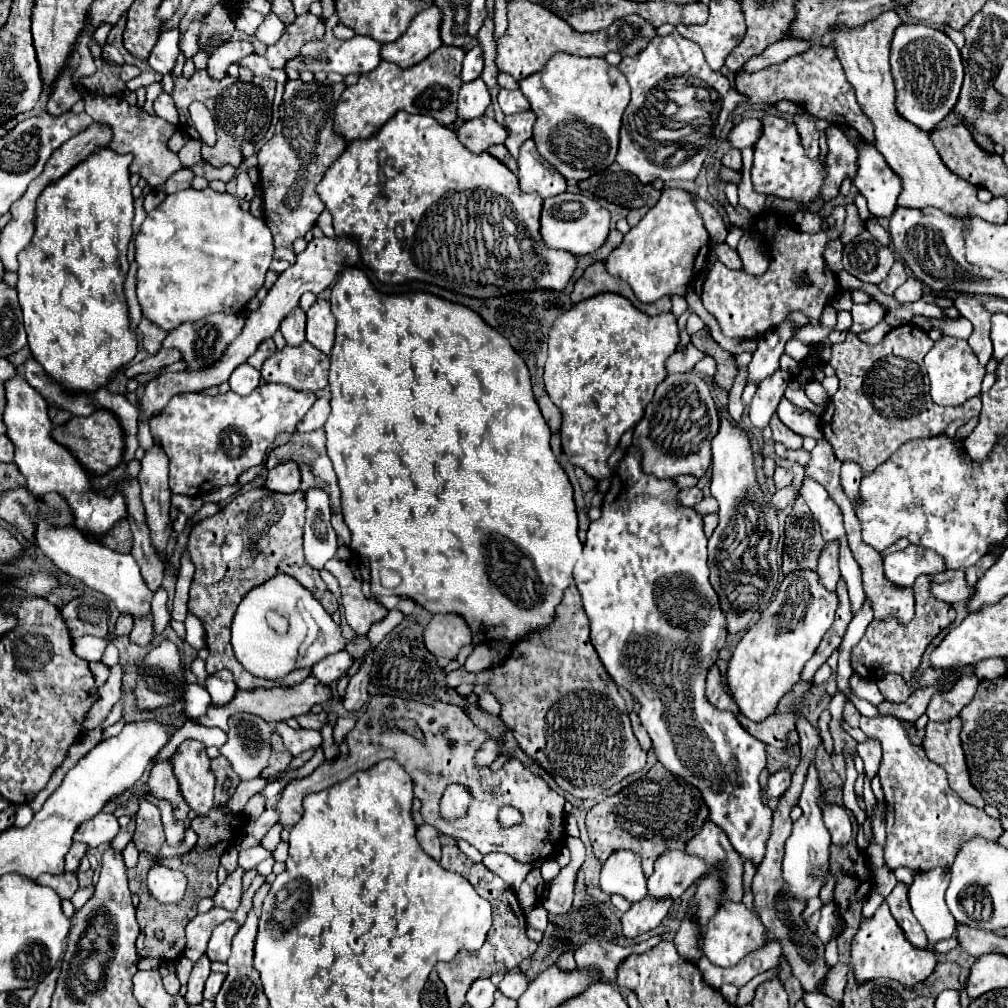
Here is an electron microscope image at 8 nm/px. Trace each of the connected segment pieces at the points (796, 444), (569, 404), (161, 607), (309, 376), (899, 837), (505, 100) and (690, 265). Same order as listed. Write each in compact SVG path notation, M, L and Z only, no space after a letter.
M772 416L772 422L770 422L770 428L772 428L772 438L780 444L784 444L786 448L800 448L802 446L802 436L794 434L790 428L786 428L778 416Z
M608 292L574 304L552 324L548 332L544 388L548 392L548 398L562 412L562 452L566 454L570 464L582 468L598 482L612 476L612 470L608 468L608 458L616 450L620 436L642 420L644 408L652 400L656 386L666 378L664 362L678 348L678 342L680 336L672 312L650 318L638 308L634 308L632 302L624 296Z
M160 588L154 598L152 598L152 614L154 614L154 626L156 626L156 636L160 636L164 632L164 628L168 626L170 622L170 610L166 606L168 602L168 594L164 588Z
M304 342L276 350L260 368L266 382L282 382L296 390L318 392L328 386L330 358Z
M874 716L862 718L866 724L866 734L882 742L882 764L880 764L880 784L886 794L886 866L900 868L906 866L912 872L926 872L932 868L950 868L958 842L972 836L997 841L1004 830L999 819L990 818L984 810L966 804L948 786L944 768L936 766L926 758L922 746L914 746L902 726L900 718Z
M500 90L498 104L500 104L500 108L506 116L518 114L518 112L524 112L524 110L530 108L526 96L522 96L520 90Z
M662 190L660 200L646 212L646 216L624 234L618 248L606 258L606 270L612 276L628 282L640 302L654 302L662 296L686 296L690 280L702 270L710 252L708 232L702 224L692 196L684 190Z

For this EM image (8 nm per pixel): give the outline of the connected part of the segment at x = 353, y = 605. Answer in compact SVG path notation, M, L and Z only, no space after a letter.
M332 558L326 564L326 570L330 570L336 580L340 582L340 590L342 590L342 608L344 608L344 618L350 624L350 628L356 634L368 634L370 626L374 622L380 622L388 610L378 604L376 600L368 600L362 594L362 582L360 578L354 578L348 562L344 560L336 560Z

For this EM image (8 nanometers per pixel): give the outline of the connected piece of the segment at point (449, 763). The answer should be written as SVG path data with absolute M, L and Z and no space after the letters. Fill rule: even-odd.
M374 696L364 712L364 716L358 718L356 726L346 736L350 754L338 756L334 762L320 764L310 776L302 780L290 782L284 792L278 796L276 808L280 814L280 824L294 826L302 818L302 800L308 794L326 790L346 778L350 778L358 770L370 770L380 760L392 758L404 770L410 774L414 784L414 798L422 802L420 814L426 824L436 826L440 834L464 838L470 842L480 854L490 852L504 852L512 856L518 862L534 862L534 860L550 860L556 858L560 848L564 846L564 798L548 788L548 784L542 778L536 778L532 772L528 772L518 760L506 762L498 772L490 772L490 768L476 768L474 766L474 754L480 748L482 742L488 740L488 734L478 730L472 720L452 704L418 704L408 702L400 698L390 696ZM390 718L412 718L412 720L428 720L428 726L422 726L422 730L432 730L426 736L426 742L418 742L416 738L400 732L400 730L384 730L386 720ZM446 728L442 734L440 730ZM448 784L462 784L472 792L472 806L468 806L466 818L462 818L460 824L446 822L440 812L438 804ZM502 806L514 806L522 812L522 824L514 828L500 828L496 822L498 810ZM440 822L440 824L434 824Z

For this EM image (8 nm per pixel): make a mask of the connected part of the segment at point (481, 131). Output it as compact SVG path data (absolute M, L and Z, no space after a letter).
M480 116L476 120L464 122L456 130L456 134L458 134L458 140L472 154L486 152L490 146L502 144L506 140L506 130L494 118L488 118L488 116Z

